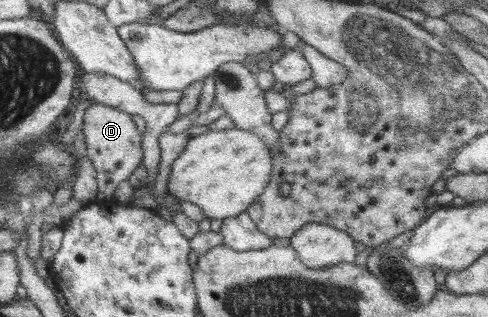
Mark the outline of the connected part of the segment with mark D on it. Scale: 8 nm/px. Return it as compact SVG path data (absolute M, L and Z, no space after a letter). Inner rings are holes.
M89 100L89 107L86 109L83 116L82 131L85 135L85 142L87 145L88 155L87 157L94 166L97 177L97 202L104 202L113 197L113 192L118 187L121 181L128 180L128 177L132 174L134 169L138 167L143 161L143 147L141 146L145 135L136 128L136 124L132 120L132 115L124 113L119 109L108 107L94 101Z

